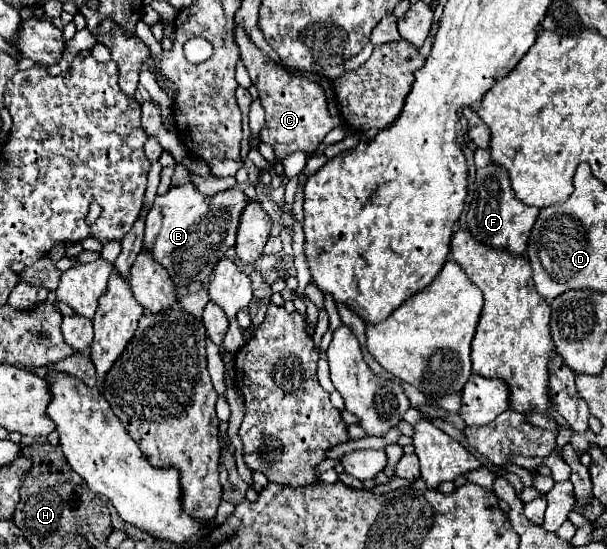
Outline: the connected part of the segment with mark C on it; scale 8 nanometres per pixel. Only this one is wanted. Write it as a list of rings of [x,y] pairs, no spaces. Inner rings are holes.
[[[242,25],[236,27],[236,43],[240,47],[242,63],[248,69],[250,79],[258,89],[260,103],[266,111],[266,127],[260,131],[260,141],[268,143],[278,159],[284,159],[294,151],[314,153],[322,143],[322,139],[328,135],[328,131],[332,131],[342,123],[340,117],[330,115],[324,89],[316,81],[308,77],[296,77],[284,71],[280,65],[276,65],[264,51],[260,51],[250,41]]]

